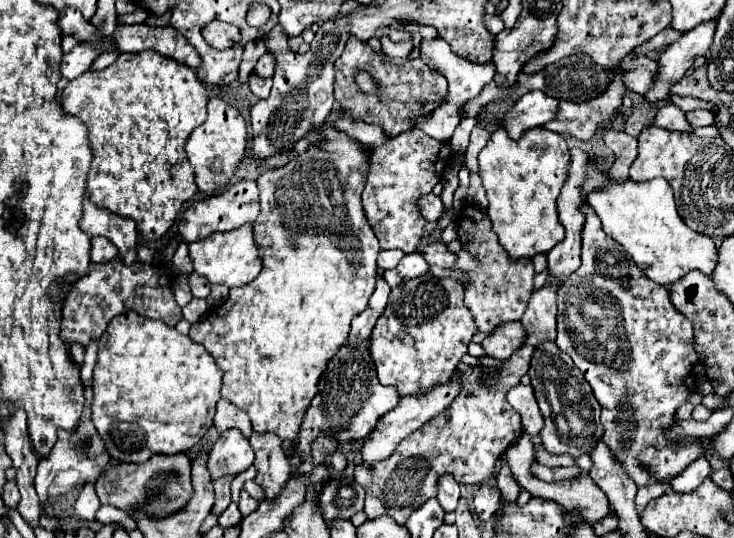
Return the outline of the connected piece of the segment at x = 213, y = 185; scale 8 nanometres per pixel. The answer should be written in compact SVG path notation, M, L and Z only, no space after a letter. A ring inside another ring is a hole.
M212 98L208 102L206 122L200 124L186 140L186 154L194 168L194 178L200 192L218 192L228 184L230 176L246 156L246 142L248 142L248 132L240 112L230 104L226 104L224 100Z

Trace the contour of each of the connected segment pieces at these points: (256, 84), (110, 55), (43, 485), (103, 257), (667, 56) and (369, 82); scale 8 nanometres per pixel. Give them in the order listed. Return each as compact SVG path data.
M252 74L248 86L250 86L250 90L252 90L254 96L266 100L268 94L270 94L270 88L272 88L272 78L258 78L256 74Z
M104 52L100 58L96 58L96 62L92 64L92 70L104 70L108 68L116 58L118 58L120 52Z
M86 392L86 404L84 404L84 412L80 416L80 424L74 430L60 430L58 442L54 444L52 452L48 454L48 458L40 460L40 464L38 464L38 474L36 474L34 486L36 486L36 492L42 502L46 502L51 497L67 494L74 486L94 482L110 460L110 456L104 448L104 440L100 438L100 434L96 432L94 424L90 420L90 402L92 402L92 392Z
M96 236L96 238L90 238L90 244L92 244L92 262L108 262L114 256L118 256L116 246L108 238Z
M716 20L708 24L700 24L692 32L682 34L680 40L676 40L674 44L662 50L658 58L660 76L656 76L656 84L652 84L652 88L648 88L648 92L644 94L650 106L666 100L670 94L670 86L676 84L676 80L684 78L686 70L692 68L698 56L708 54L714 30L716 30Z
M358 72L356 82L362 88L362 92L376 92L376 88L378 88L378 84L368 76L368 72Z

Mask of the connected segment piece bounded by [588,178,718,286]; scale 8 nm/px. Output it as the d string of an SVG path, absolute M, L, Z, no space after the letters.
M608 178L608 186L604 186L600 192L592 192L588 196L588 204L594 208L594 212L600 216L602 220L602 230L614 238L618 244L624 246L624 250L632 256L634 264L642 268L644 276L648 276L650 280L654 280L660 286L670 286L676 280L680 280L682 276L686 276L692 270L698 272L706 272L708 276L714 272L716 268L716 246L712 242L712 238L702 236L694 230L690 230L682 218L676 212L676 204L674 204L674 194L672 188L668 186L668 182L664 178L654 178L650 182L612 182Z

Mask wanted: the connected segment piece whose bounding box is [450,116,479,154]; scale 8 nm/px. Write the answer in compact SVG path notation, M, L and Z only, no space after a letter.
M479 117L461 119L460 124L450 139L450 145L454 153L464 154L470 142L472 129L475 127Z

